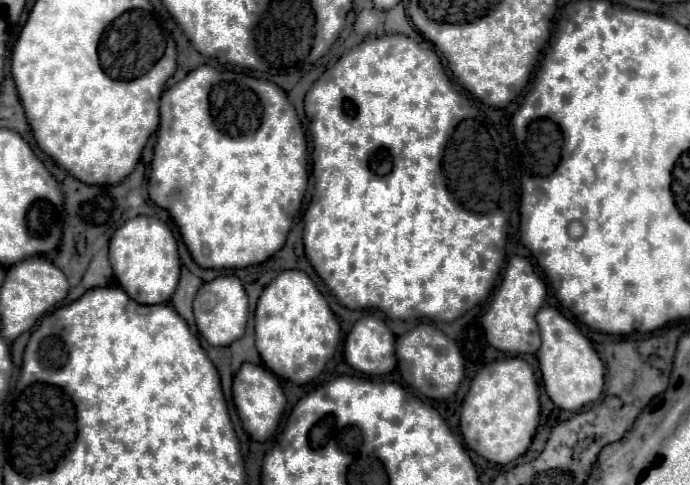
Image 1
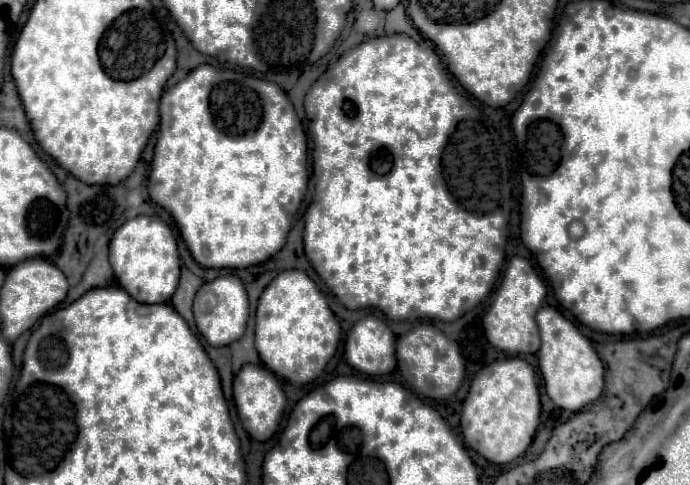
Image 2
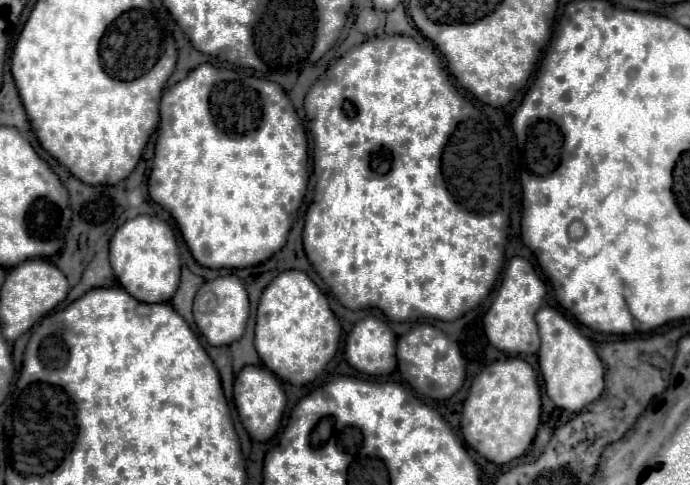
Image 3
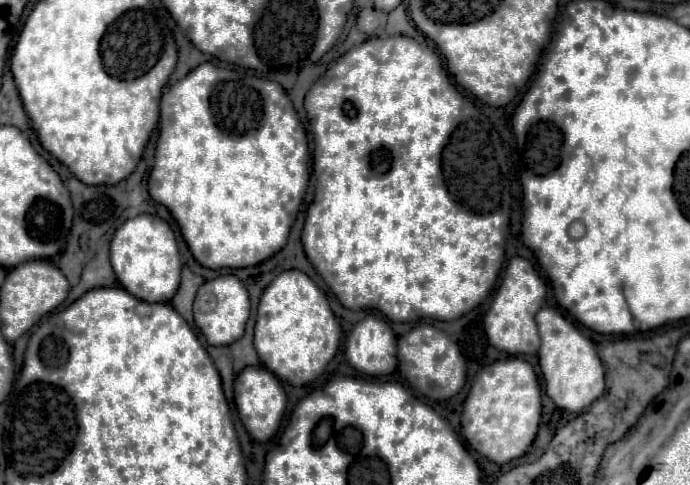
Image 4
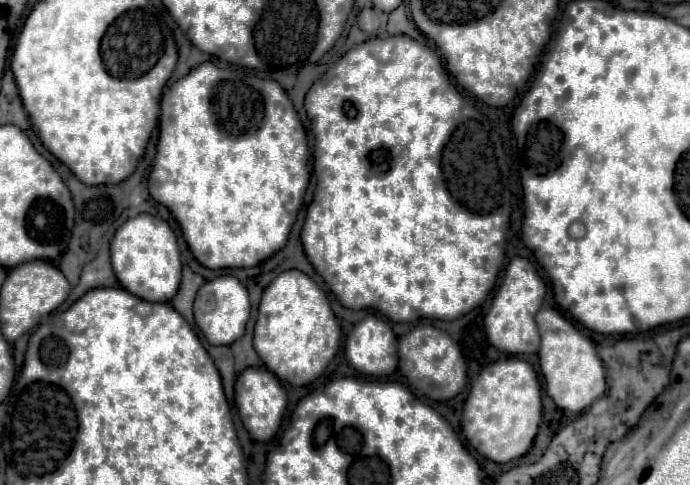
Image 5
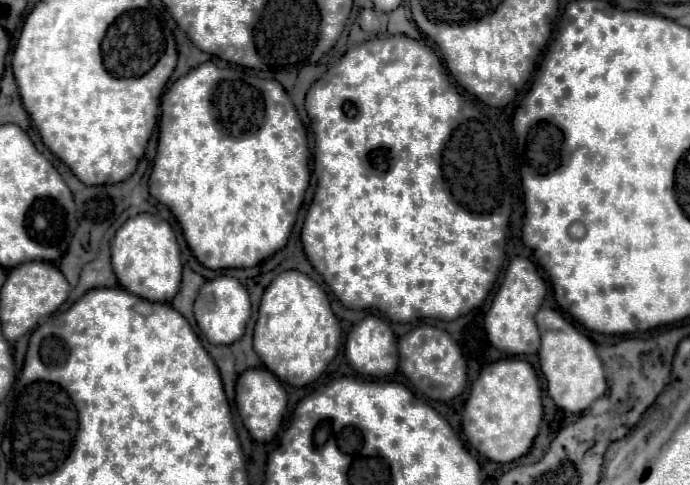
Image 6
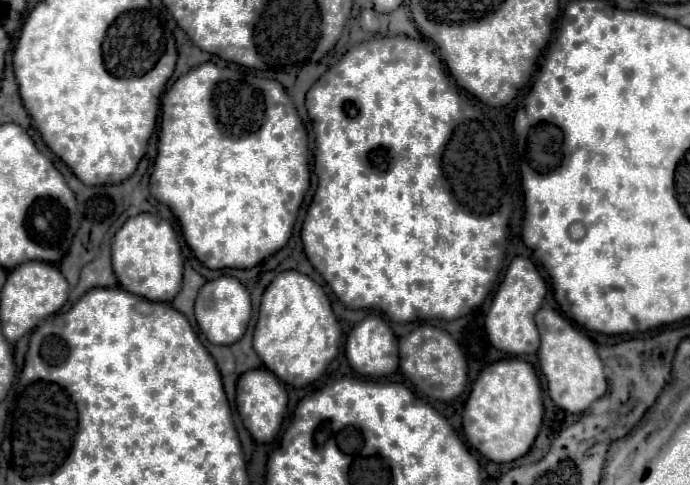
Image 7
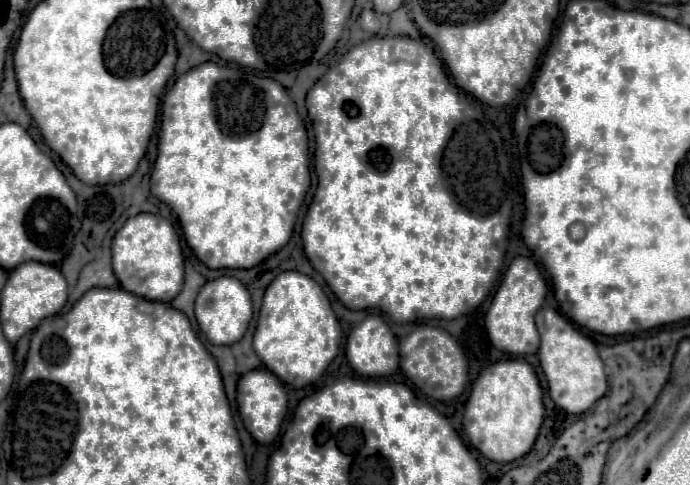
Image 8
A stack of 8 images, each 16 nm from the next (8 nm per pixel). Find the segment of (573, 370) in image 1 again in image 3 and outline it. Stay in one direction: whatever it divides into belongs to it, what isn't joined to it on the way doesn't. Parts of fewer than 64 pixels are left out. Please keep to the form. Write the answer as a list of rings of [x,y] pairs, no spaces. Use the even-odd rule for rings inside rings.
[[[548,306],[538,310],[536,322],[542,338],[542,346],[538,350],[538,364],[546,382],[546,394],[558,408],[580,412],[582,408],[600,398],[604,390],[604,366],[592,342],[582,336],[582,332],[556,308]]]

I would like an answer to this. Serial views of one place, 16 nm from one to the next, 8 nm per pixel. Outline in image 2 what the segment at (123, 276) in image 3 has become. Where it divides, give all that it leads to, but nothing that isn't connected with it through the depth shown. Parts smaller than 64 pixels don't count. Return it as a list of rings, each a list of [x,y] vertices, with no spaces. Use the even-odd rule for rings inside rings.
[[[136,216],[114,232],[110,240],[110,264],[120,286],[140,304],[170,302],[178,286],[180,258],[176,240],[170,226],[156,216]]]

